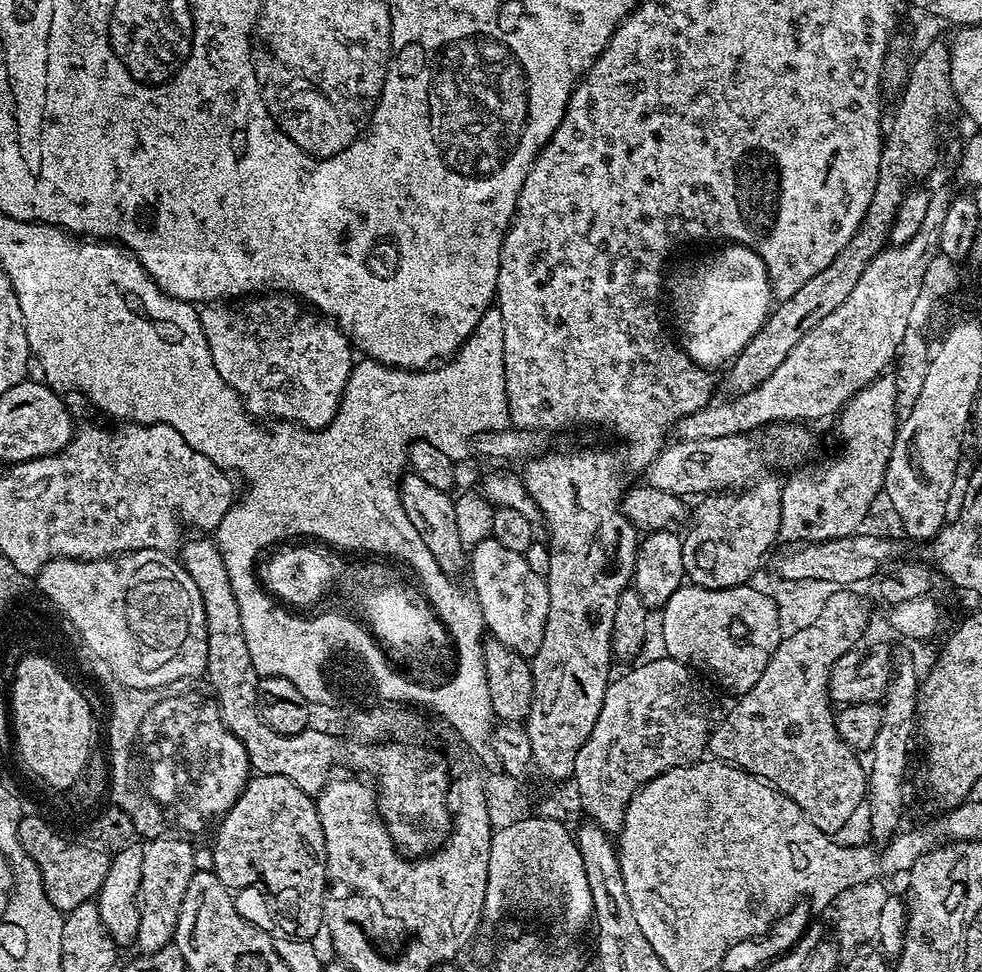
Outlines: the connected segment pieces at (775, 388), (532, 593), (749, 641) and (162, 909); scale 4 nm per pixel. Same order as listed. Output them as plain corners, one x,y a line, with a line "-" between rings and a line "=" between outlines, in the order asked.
946,188
932,190
928,197
926,215
922,218
921,228
914,234
914,238
908,243
887,247
876,255
862,272
853,293
838,306
838,309
822,318
822,321
790,350
785,361
774,370
774,374
770,374
754,390
741,392
728,399
728,402
709,403
694,414
680,419
674,425
675,437
679,440
702,441
745,435
773,423
809,422
808,420
820,420
830,415
833,417
850,397
860,392
870,381
883,375
889,369
888,364
890,363
890,366
895,361
904,334
912,324
912,315
917,311
914,303
920,298
922,280
928,264
934,256
940,254
940,235
953,195
953,191
=
493,538
479,540
470,552
470,572
475,595
492,596
490,632
498,642
525,658
532,657
542,642
548,613
548,582
530,570
523,555
506,549
=
693,584
681,585
680,588
670,596
670,601
664,604
664,607
660,610
668,658
671,660
678,660
688,667
693,667
698,664
702,669
707,669
724,689
734,692
736,696
744,695
748,693
750,689
753,689
754,683
758,682
761,678
762,671
765,670
767,662
773,656
774,650
777,649
782,639
779,630
779,612
775,601
773,601
771,595
767,591
762,592
753,586
752,584
747,584
728,588
706,588
698,587
=
161,838
151,841
142,858
142,886
140,887
140,921
135,947
141,953
157,952
176,938
178,914
182,914
182,898
186,898
186,886
197,872
194,866
193,845
184,840

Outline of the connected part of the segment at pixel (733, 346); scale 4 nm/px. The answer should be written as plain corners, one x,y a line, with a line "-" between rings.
733,244
717,248
692,266
682,262
671,267
666,276
666,296
684,338
680,345
696,364
709,370
735,359
765,324
774,300
765,263
756,251

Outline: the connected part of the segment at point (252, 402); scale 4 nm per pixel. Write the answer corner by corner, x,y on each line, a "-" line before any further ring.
287,294
248,298
239,304
216,302
199,311
202,330
218,374
239,393
244,407
254,418
270,418
313,430
326,427
336,417
344,387
354,367
354,349
348,337
331,320

